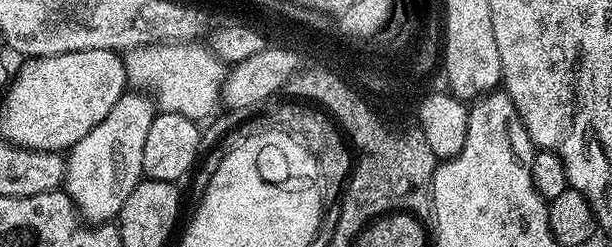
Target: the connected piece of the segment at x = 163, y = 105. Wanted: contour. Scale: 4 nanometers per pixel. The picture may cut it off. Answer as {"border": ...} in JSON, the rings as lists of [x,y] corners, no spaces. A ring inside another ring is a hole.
{"border":[[[152,42],[149,46],[136,46],[123,55],[128,86],[140,92],[150,92],[155,105],[163,113],[177,114],[192,118],[198,124],[203,118],[208,118],[216,109],[222,106],[222,91],[226,77],[226,66],[207,45],[195,42]]]}

